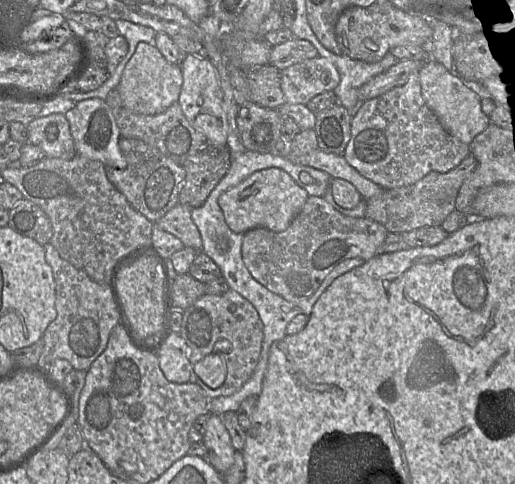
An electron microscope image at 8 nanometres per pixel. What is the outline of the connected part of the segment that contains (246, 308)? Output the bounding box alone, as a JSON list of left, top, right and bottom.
[180,288,263,399]

